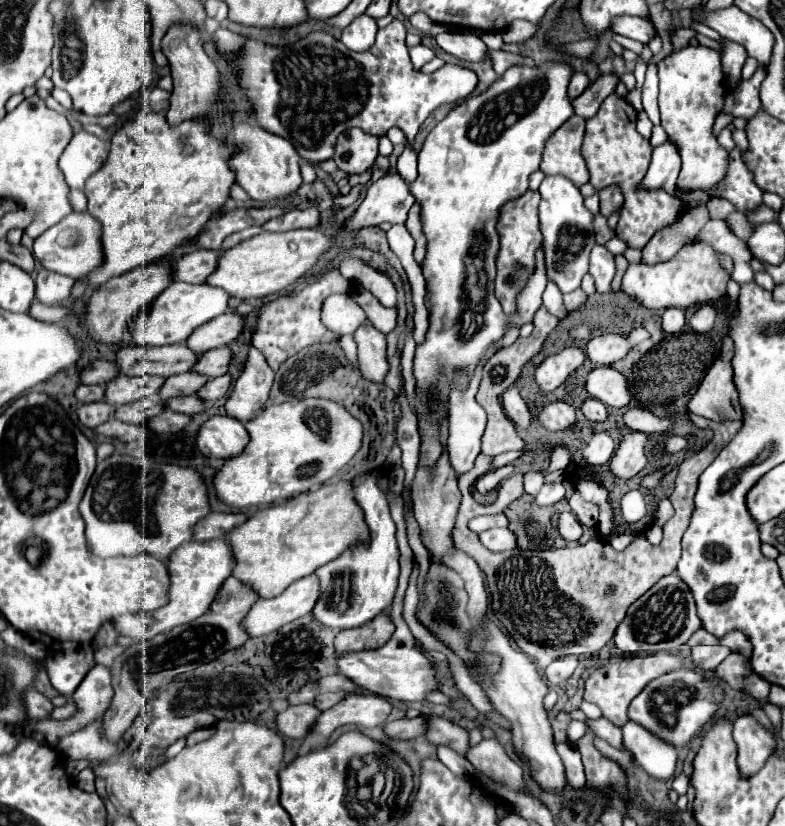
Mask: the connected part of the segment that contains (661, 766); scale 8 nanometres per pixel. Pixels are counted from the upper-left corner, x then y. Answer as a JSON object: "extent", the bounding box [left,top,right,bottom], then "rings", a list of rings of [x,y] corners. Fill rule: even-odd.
{"extent":[624,722,678,780],"rings":[[[628,722],[624,728],[624,748],[634,754],[634,760],[640,768],[644,768],[650,776],[658,780],[668,780],[676,772],[678,750],[666,740],[658,740],[646,728],[636,722]]]}

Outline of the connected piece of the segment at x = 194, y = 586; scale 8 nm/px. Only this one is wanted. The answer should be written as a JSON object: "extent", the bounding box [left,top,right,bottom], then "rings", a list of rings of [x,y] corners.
{"extent":[114,538,234,640],"rings":[[[228,538],[212,540],[212,542],[188,542],[172,552],[168,562],[170,572],[170,602],[154,612],[140,612],[140,614],[124,614],[114,620],[114,626],[120,634],[132,636],[134,640],[152,640],[152,636],[168,632],[180,624],[192,622],[200,618],[216,600],[216,592],[220,592],[220,584],[232,576],[234,556],[228,544]]]}

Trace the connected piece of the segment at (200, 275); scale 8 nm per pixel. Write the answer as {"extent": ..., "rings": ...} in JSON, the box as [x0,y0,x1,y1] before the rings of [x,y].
{"extent":[174,250,220,284],"rings":[[[194,250],[174,260],[174,280],[184,280],[190,284],[206,282],[216,270],[216,256],[220,250]]]}

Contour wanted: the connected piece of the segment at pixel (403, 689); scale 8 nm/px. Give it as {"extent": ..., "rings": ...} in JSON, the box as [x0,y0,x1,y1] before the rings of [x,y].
{"extent":[338,588,440,702],"rings":[[[398,588],[394,604],[392,604],[392,618],[396,624],[396,632],[394,636],[376,650],[362,650],[362,652],[348,652],[344,656],[338,658],[338,668],[344,676],[348,676],[354,684],[358,684],[360,688],[366,688],[368,692],[374,692],[378,696],[384,698],[398,698],[398,700],[406,700],[406,702],[424,702],[428,692],[438,692],[440,690],[440,678],[438,678],[438,670],[434,666],[434,662],[424,656],[422,652],[418,652],[414,636],[410,632],[410,628],[406,626],[406,622],[402,620],[402,604],[404,604],[404,592],[402,588]]]}

